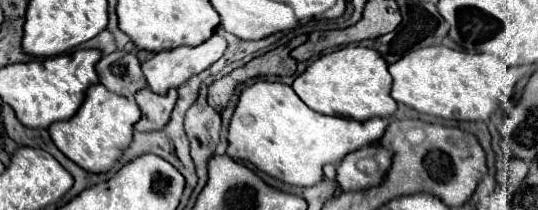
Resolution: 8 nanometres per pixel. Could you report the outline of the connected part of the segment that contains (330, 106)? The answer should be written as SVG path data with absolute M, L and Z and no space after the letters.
M345 47L319 57L293 81L293 91L303 103L323 115L367 121L373 117L391 117L397 111L397 101L391 97L387 63L375 49L367 47Z

